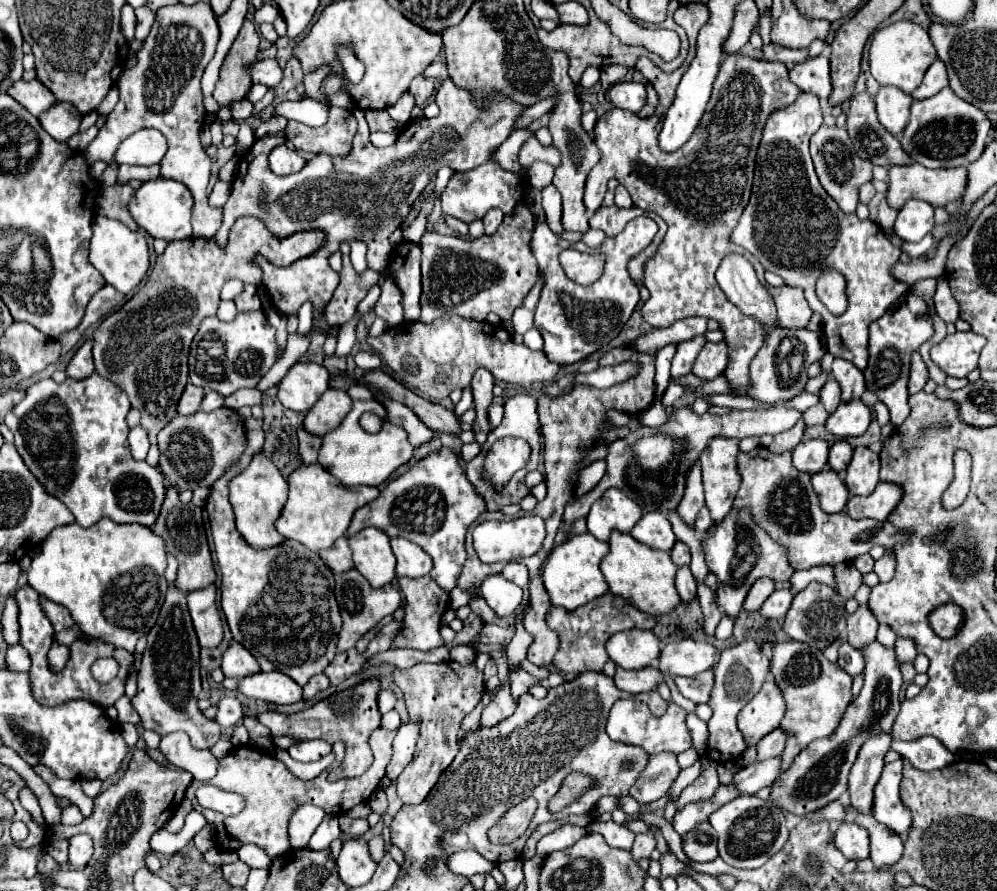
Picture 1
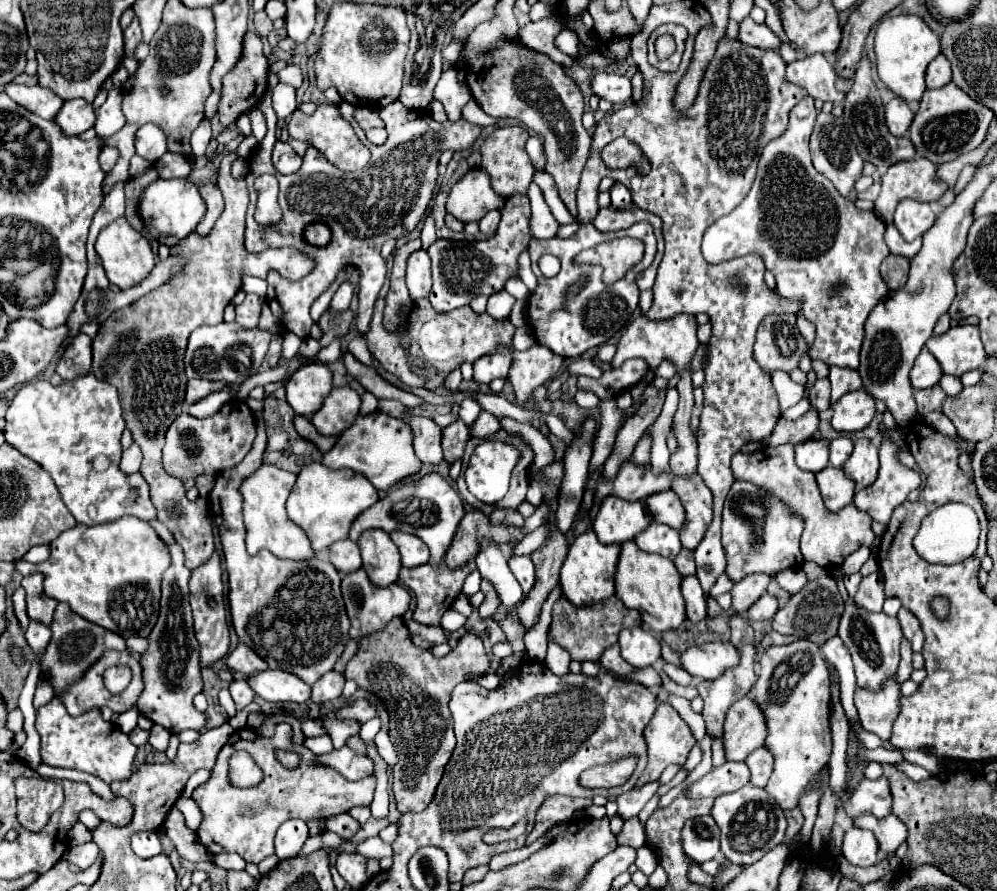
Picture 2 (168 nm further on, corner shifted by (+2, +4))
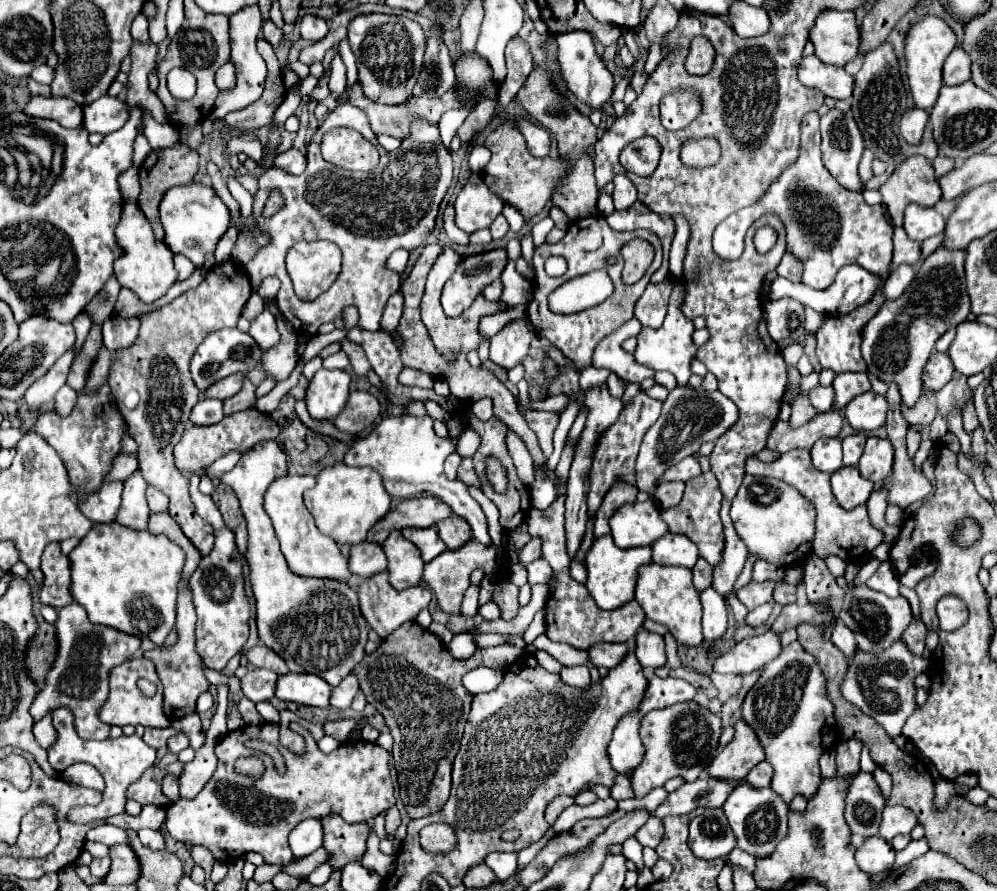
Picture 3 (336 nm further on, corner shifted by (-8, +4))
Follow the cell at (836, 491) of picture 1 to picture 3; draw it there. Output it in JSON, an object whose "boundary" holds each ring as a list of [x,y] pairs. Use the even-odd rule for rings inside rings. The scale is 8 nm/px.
{"boundary":[[[842,467],[832,473],[832,491],[844,509],[854,509],[868,501],[874,485],[860,475],[858,467]]]}

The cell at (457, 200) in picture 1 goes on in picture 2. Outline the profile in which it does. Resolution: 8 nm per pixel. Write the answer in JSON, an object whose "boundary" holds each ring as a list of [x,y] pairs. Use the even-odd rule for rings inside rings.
{"boundary":[[[474,167],[452,185],[446,211],[462,223],[470,223],[480,221],[486,211],[502,209],[504,203],[506,199],[502,199],[502,195],[490,187],[490,177],[486,177],[486,171]]]}

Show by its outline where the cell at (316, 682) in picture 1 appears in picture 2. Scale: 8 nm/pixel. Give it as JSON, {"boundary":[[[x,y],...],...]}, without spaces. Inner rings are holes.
{"boundary":[[[330,671],[312,685],[312,697],[310,699],[314,703],[328,703],[328,701],[340,697],[342,689],[344,689],[344,677],[336,671]]]}

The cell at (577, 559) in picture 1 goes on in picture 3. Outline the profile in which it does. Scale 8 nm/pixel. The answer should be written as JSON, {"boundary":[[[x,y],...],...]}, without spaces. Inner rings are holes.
{"boundary":[[[610,535],[596,539],[584,559],[586,569],[588,569],[586,587],[588,587],[590,595],[594,597],[596,605],[600,609],[616,609],[616,607],[622,607],[624,603],[632,601],[634,599],[634,585],[638,581],[638,569],[642,565],[648,565],[650,561],[652,561],[650,547],[636,547],[632,551],[620,551],[620,547],[616,547],[612,543]]]}

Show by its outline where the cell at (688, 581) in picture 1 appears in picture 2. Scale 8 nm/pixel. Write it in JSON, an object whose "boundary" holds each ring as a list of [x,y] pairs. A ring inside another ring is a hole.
{"boundary":[[[686,575],[682,577],[682,595],[686,601],[686,615],[690,621],[700,621],[706,617],[708,609],[706,609],[706,599],[704,599],[704,591],[698,583],[696,575]]]}

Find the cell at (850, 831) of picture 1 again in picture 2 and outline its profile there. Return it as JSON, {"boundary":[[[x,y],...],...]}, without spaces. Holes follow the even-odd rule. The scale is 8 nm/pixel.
{"boundary":[[[852,827],[846,831],[842,841],[842,855],[858,867],[868,867],[878,861],[878,843],[870,831]]]}

